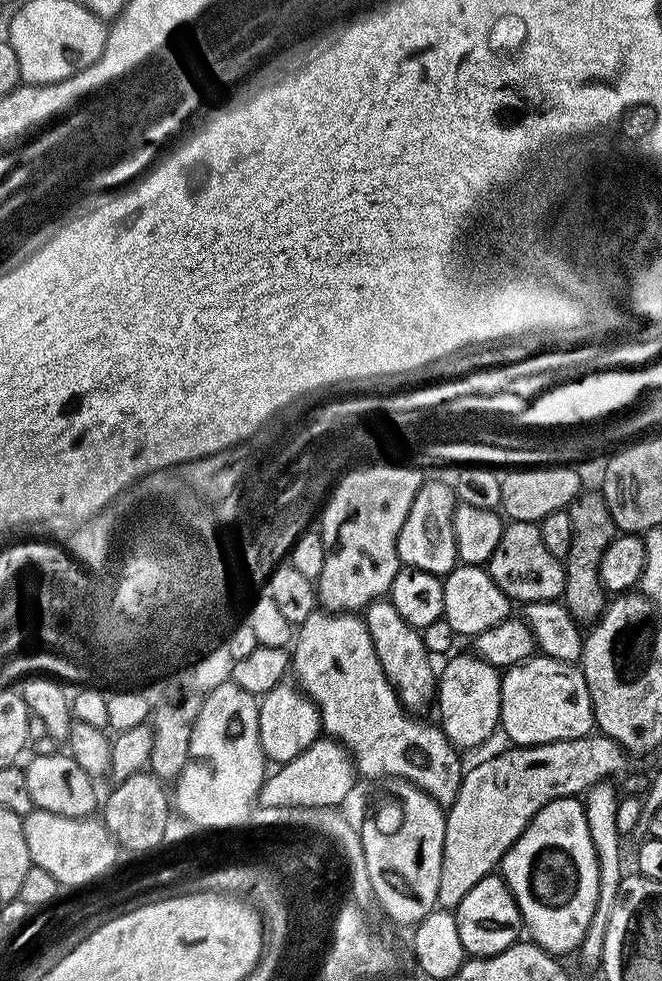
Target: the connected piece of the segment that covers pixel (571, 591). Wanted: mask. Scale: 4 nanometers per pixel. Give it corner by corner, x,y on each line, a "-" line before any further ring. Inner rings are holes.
599,491
587,492
577,496
567,509
572,520
572,546
576,551
573,551
566,560
562,597
563,605
568,608
568,612
580,626
595,624
610,603
605,586
600,580
600,556
618,535
616,523
603,495

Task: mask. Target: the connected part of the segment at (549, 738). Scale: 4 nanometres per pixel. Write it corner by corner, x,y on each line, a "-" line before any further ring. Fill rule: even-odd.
533,654
522,663
513,664
500,678
499,727
516,746
577,740
589,735
594,721
583,671
543,654

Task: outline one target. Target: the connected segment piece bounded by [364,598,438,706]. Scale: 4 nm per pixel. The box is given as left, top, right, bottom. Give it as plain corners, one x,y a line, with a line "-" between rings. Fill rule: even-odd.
376,598
364,610
364,621
375,653
400,702
410,706
414,696
428,696
438,686
436,668
432,666
432,654
426,647
423,633
412,626
397,612
397,608
386,598

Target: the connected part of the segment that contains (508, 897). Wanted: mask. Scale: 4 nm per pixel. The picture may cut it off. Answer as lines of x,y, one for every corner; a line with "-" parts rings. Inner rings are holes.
490,874
482,878
482,882
475,884
456,905
454,915
458,938
469,957
497,956
517,943
516,927
519,929
522,921
516,910
516,900
503,875

